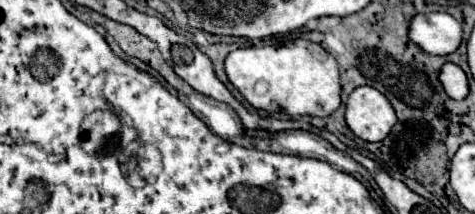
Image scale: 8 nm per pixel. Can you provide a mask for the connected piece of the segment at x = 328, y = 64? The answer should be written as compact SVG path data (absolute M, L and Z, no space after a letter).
M297 38L283 44L235 49L225 59L225 73L239 93L261 111L283 111L291 117L329 117L341 105L337 61L317 43Z

